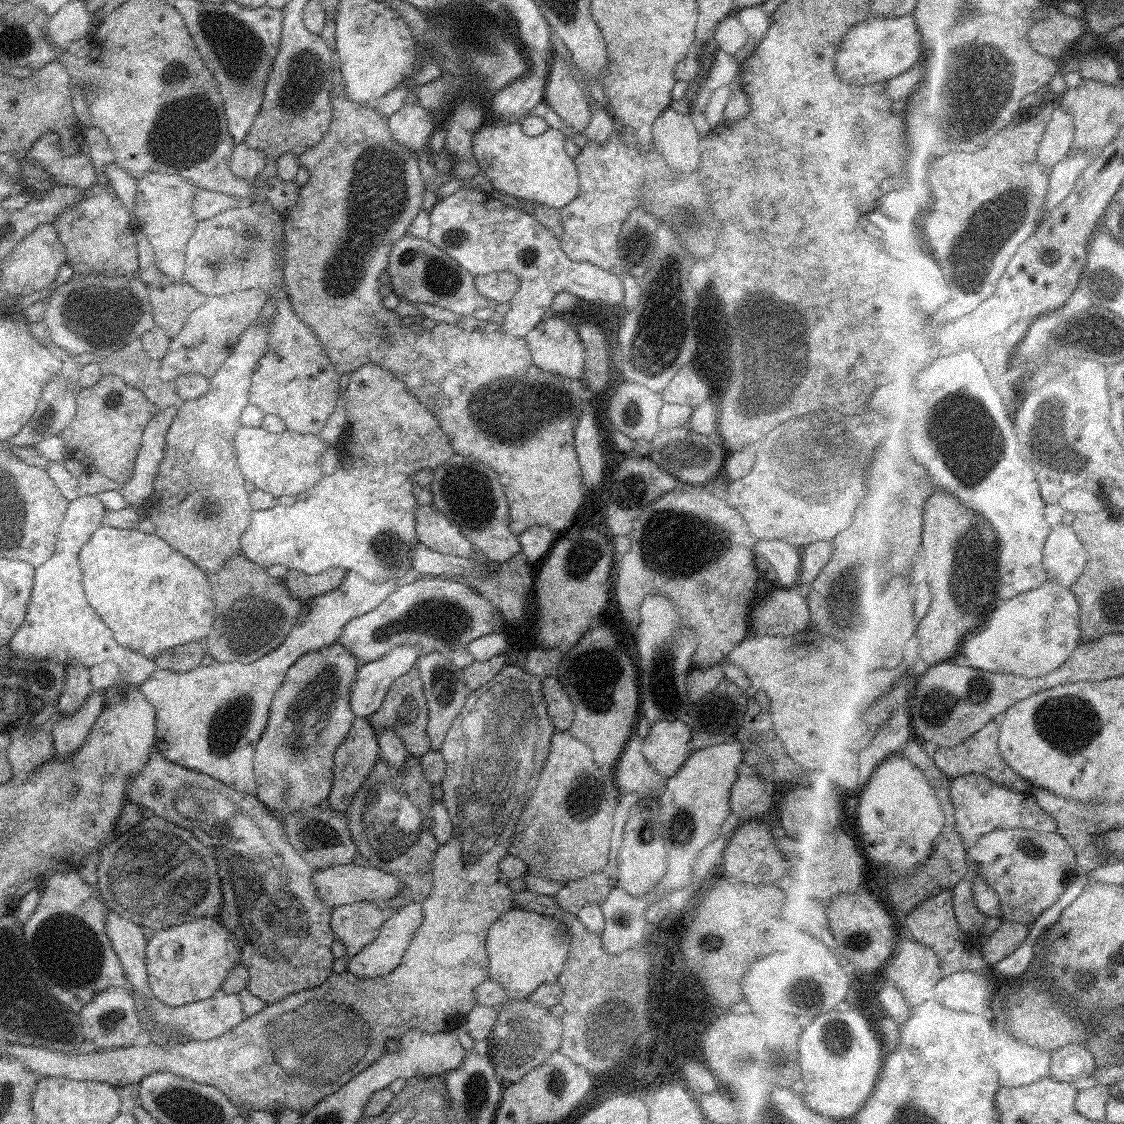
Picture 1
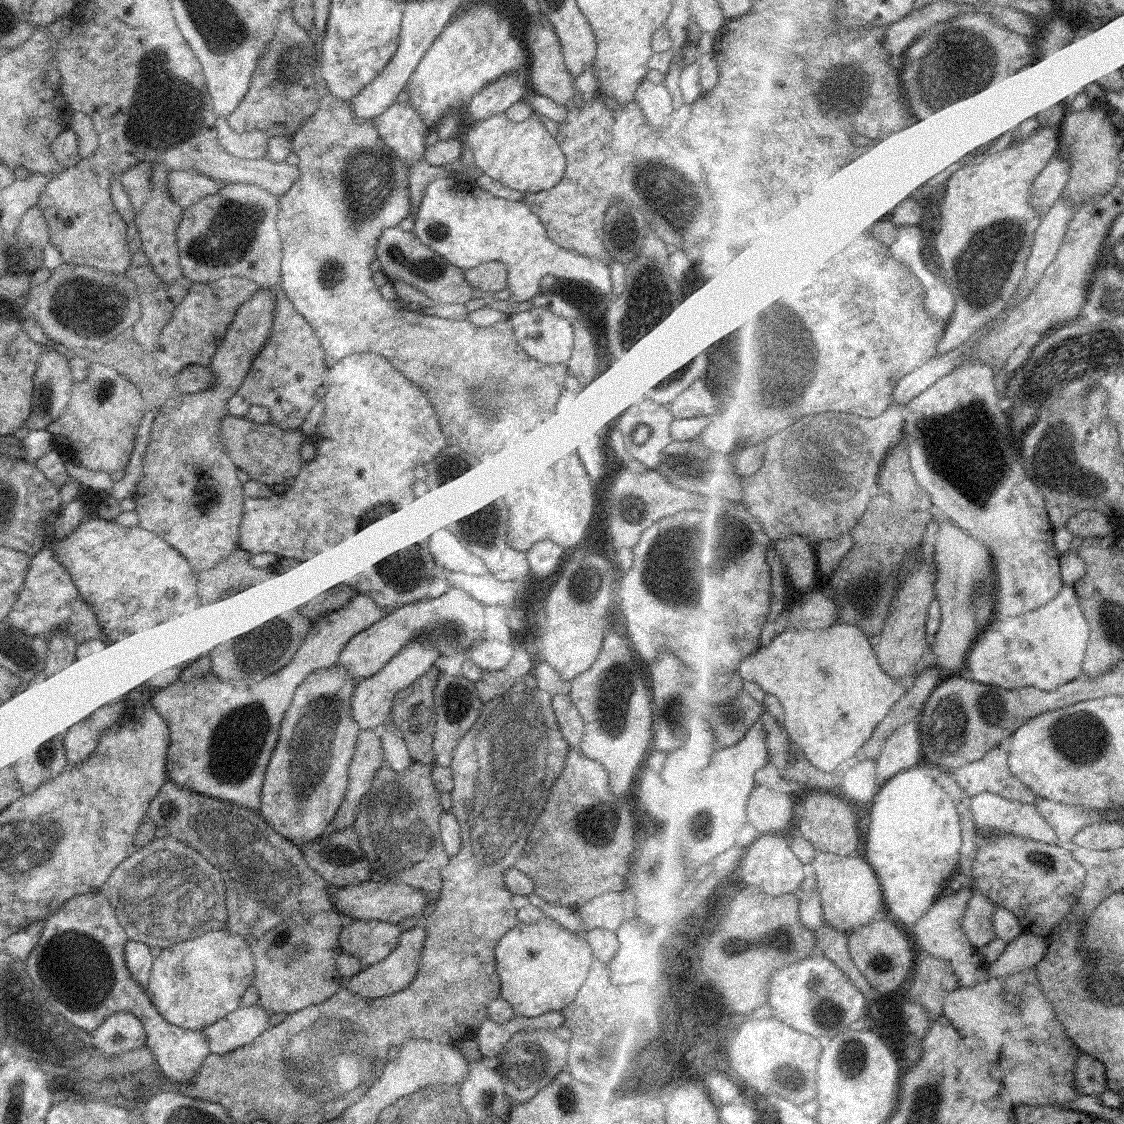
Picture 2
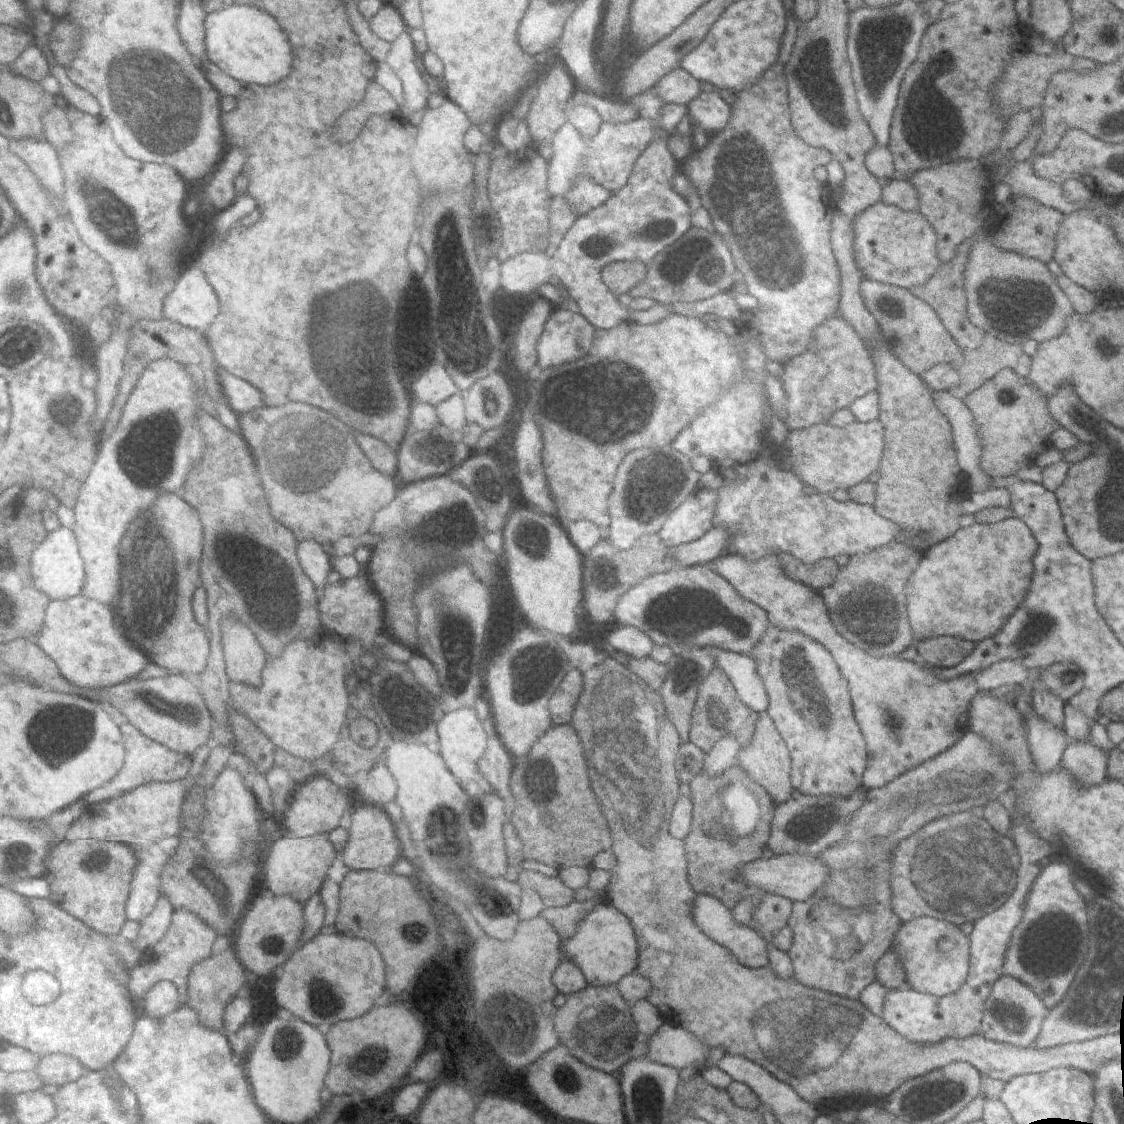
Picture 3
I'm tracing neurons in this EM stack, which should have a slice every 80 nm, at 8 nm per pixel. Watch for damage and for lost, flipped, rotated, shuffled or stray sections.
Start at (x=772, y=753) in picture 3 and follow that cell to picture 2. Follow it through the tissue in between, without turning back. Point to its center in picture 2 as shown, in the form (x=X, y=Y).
(x=367, y=760)

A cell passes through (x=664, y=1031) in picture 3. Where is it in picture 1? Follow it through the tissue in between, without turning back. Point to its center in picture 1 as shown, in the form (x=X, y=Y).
(x=434, y=1056)

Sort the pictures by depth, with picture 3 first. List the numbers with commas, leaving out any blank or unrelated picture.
3, 1, 2

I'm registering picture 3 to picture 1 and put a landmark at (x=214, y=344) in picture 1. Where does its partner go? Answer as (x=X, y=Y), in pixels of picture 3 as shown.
(x=908, y=336)

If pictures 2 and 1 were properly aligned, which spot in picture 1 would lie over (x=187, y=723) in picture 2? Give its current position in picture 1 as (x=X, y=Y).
(x=176, y=703)

